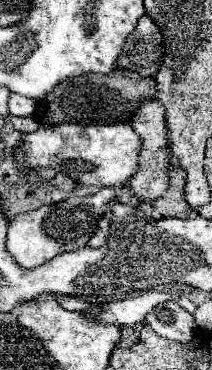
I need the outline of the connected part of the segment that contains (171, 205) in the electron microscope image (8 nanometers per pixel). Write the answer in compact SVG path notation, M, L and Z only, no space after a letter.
M176 159L168 165L168 177L170 177L170 189L154 201L142 201L140 209L150 219L164 219L164 217L190 217L190 207L184 199L184 183L186 183L186 171L176 163Z

